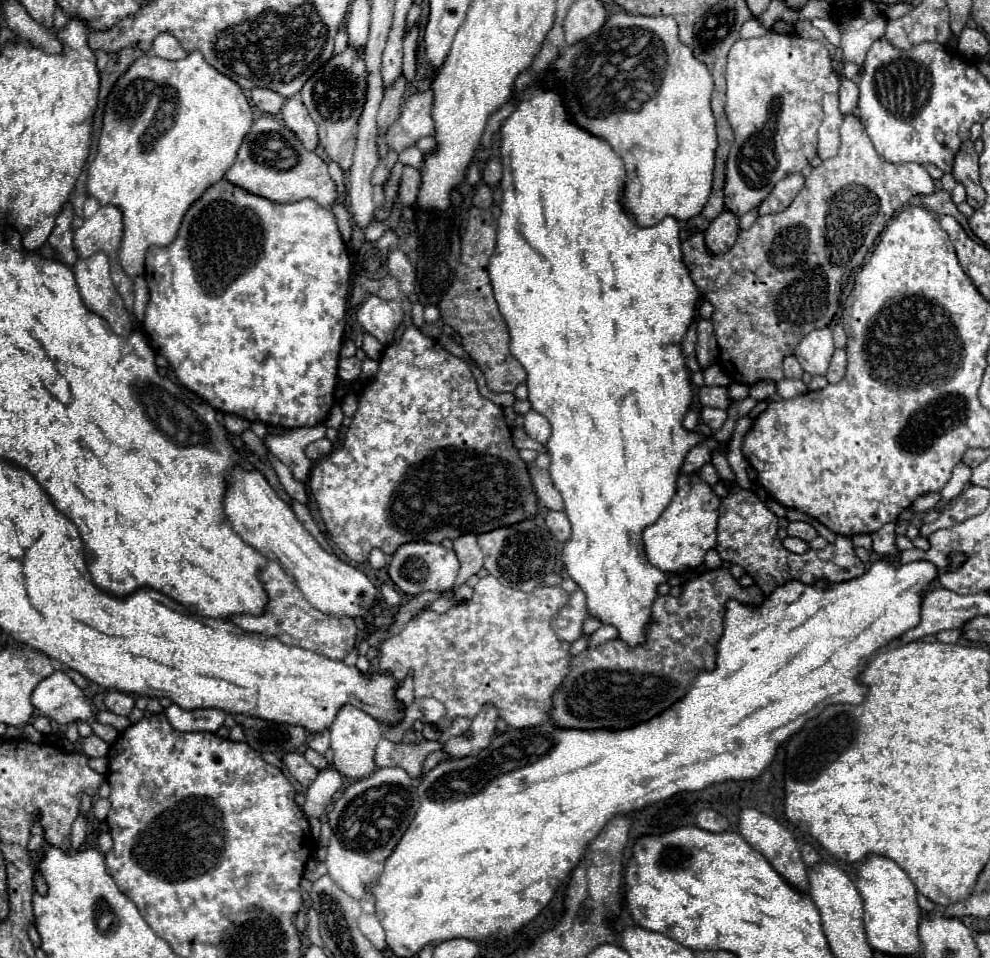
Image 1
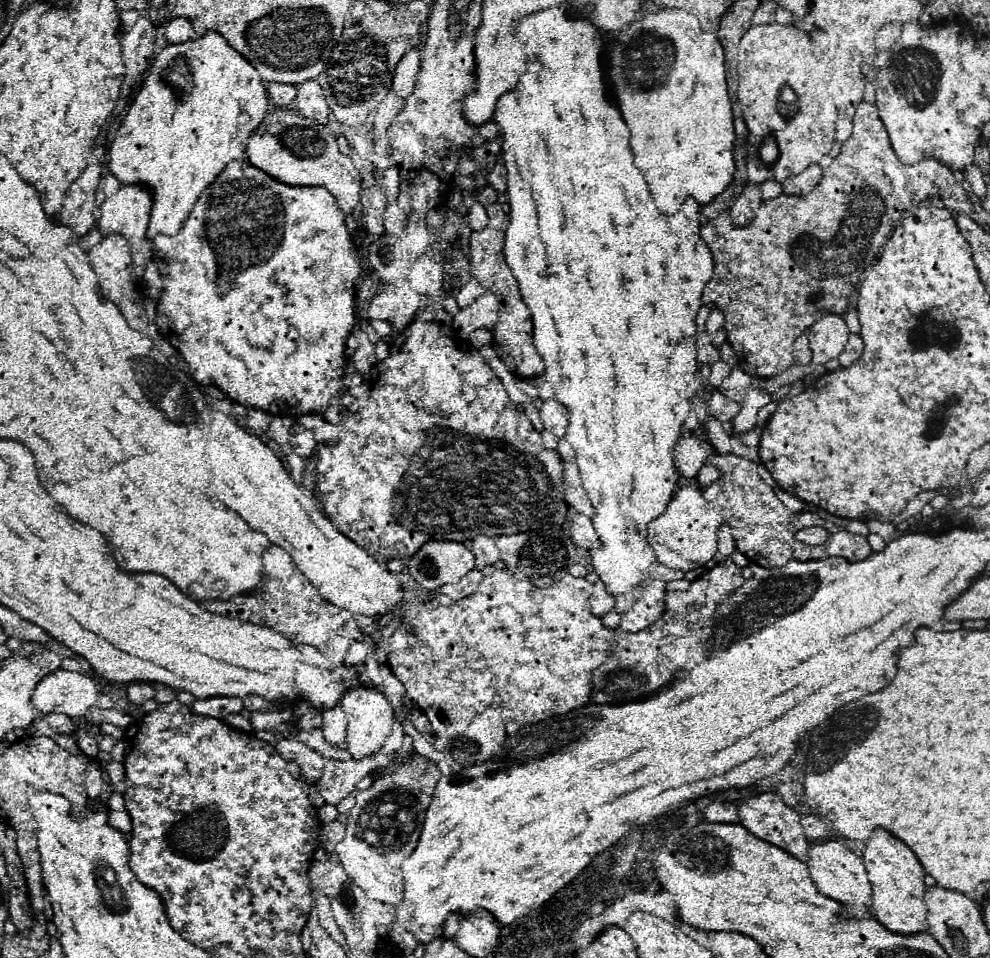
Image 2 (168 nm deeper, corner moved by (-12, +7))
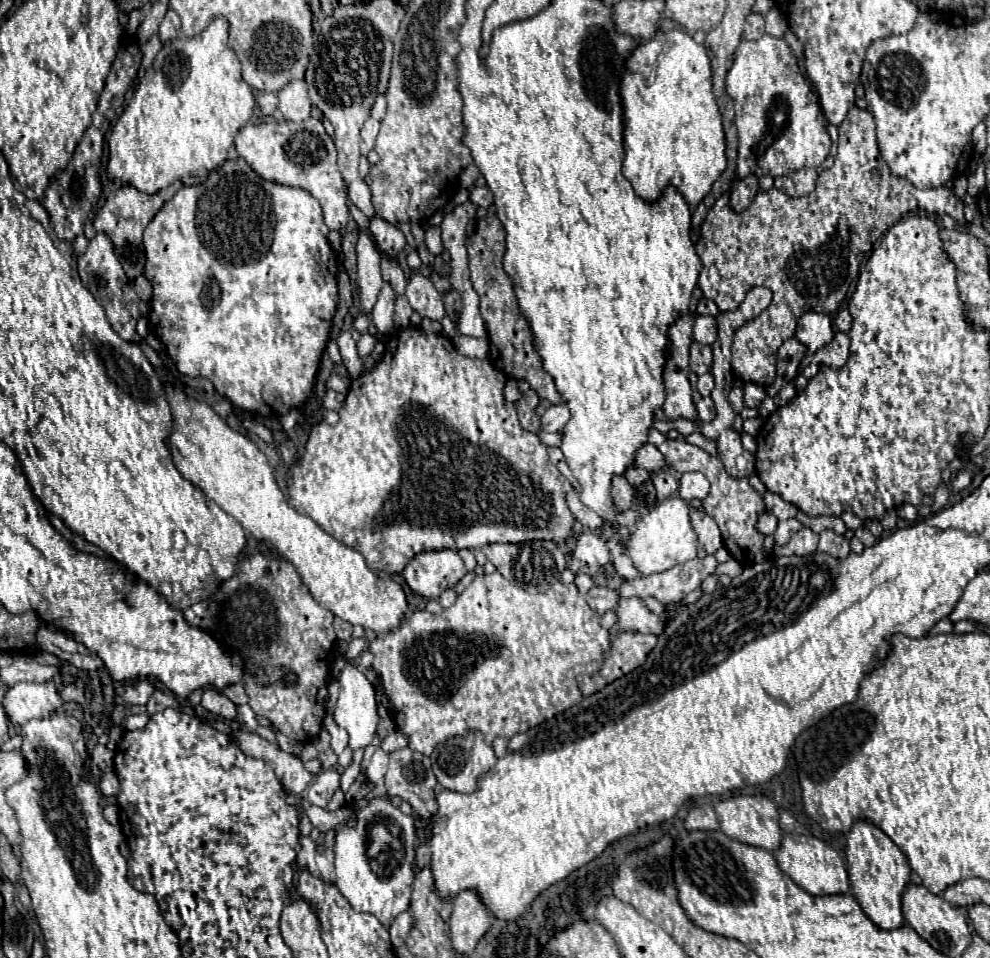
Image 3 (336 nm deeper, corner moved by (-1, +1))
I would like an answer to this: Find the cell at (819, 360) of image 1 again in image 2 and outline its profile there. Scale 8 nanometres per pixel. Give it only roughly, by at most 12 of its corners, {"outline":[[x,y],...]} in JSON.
{"outline":[[838,315],[810,327],[814,363],[838,359],[850,333]]}

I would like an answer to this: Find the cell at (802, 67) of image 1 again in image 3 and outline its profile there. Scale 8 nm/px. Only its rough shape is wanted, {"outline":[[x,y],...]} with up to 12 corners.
{"outline":[[785,39],[727,73],[737,177],[821,167],[831,139]]}

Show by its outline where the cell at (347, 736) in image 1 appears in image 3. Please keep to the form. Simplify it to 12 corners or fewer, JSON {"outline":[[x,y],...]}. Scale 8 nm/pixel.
{"outline":[[357,665],[339,675],[335,723],[367,747],[379,721],[375,689]]}

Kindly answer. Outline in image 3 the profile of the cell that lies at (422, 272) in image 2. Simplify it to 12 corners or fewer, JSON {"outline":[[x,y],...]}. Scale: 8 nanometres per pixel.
{"outline":[[413,275],[405,295],[421,317],[441,321],[443,297],[431,279]]}

